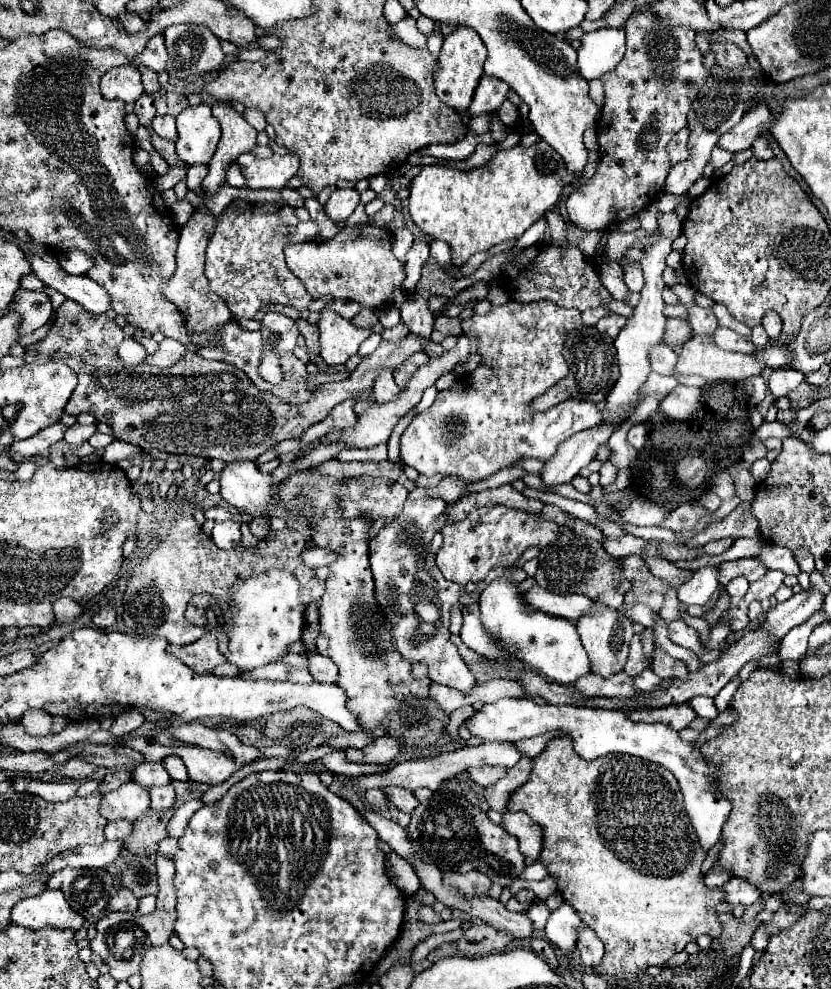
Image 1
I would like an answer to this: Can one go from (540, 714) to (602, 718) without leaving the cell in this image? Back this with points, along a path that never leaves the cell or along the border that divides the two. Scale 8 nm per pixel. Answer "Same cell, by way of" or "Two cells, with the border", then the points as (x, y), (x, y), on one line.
Same cell, by way of (575, 725)

